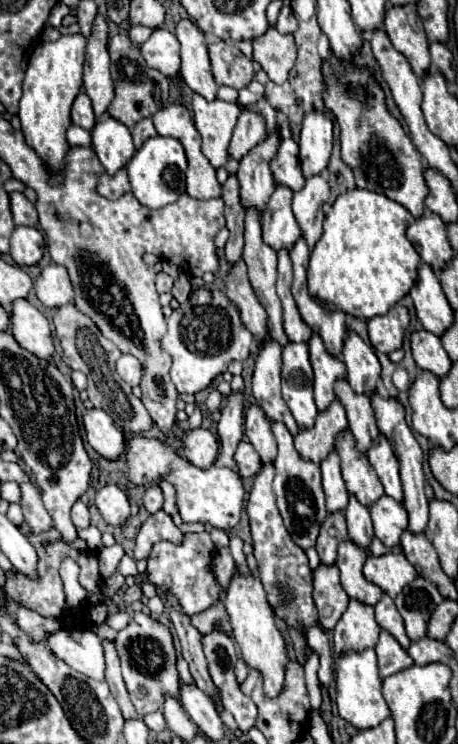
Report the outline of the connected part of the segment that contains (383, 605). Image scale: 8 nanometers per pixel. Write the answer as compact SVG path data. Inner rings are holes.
M383 594L381 600L375 604L375 618L377 618L379 626L385 628L387 632L391 632L403 648L409 648L409 638L405 634L403 618L389 594Z

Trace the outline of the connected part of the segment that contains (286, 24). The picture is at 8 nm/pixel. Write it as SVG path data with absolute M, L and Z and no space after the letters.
M287 4L283 6L275 28L277 28L281 34L289 34L289 32L295 32L295 30L297 30L297 18L295 18L291 6L287 6Z

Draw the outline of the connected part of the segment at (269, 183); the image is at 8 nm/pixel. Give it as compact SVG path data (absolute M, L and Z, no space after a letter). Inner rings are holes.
M279 128L269 132L269 136L249 150L249 154L239 162L237 178L241 184L241 202L243 206L255 206L263 212L265 204L269 202L269 196L275 192L275 180L273 172L269 168L269 162L277 154L279 146Z

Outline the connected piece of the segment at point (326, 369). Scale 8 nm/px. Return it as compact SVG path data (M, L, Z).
M313 332L309 340L309 360L315 372L315 404L321 410L335 400L333 380L339 380L341 376L345 376L345 364L343 360L327 352L317 332Z

